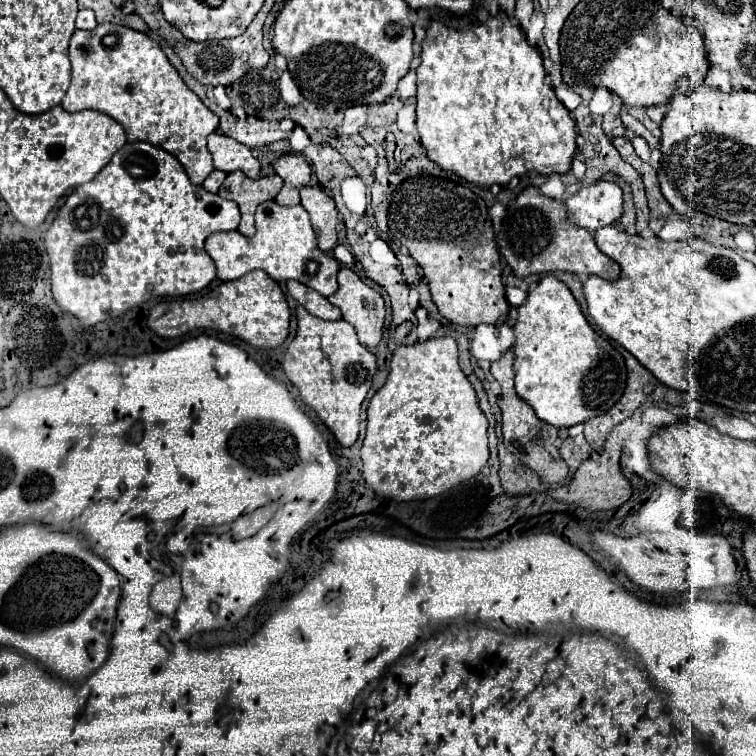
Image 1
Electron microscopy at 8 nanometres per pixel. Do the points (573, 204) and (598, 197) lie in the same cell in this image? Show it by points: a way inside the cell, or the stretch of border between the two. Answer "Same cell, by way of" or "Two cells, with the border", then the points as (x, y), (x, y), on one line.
Same cell, by way of (591, 201)

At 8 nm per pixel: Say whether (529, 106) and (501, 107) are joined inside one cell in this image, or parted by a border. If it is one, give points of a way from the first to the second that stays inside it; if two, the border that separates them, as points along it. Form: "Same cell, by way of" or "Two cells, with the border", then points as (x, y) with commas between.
Same cell, by way of (527, 100), (507, 98)

